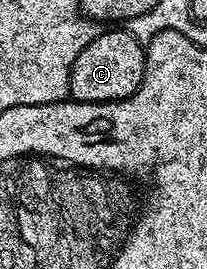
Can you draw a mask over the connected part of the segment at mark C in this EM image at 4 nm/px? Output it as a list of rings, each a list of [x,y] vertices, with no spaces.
[[[130,29],[96,33],[73,64],[70,97],[76,102],[121,102],[135,95],[137,88],[143,83],[143,73],[146,70],[144,43],[137,41]]]

